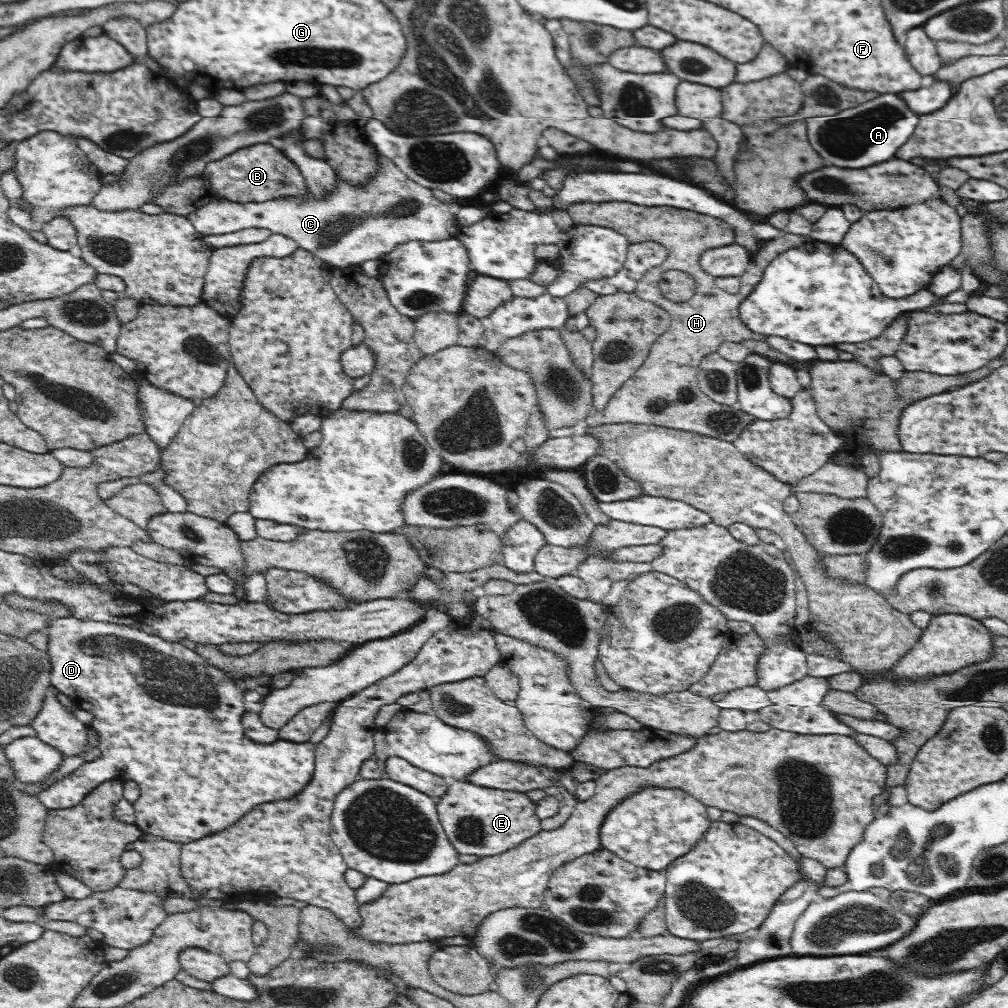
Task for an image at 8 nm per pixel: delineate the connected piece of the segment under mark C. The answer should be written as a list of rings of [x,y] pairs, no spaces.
[[[379,156],[377,164],[379,164],[377,171],[371,175],[371,179],[365,185],[352,185],[340,177],[335,189],[325,200],[315,200],[310,193],[303,197],[290,195],[260,203],[233,202],[220,196],[220,201],[196,210],[186,218],[201,236],[217,236],[246,229],[266,229],[272,234],[292,238],[293,241],[298,242],[300,248],[312,252],[326,265],[330,264],[337,268],[360,265],[366,260],[377,260],[404,243],[437,242],[459,236],[462,227],[459,226],[453,207],[443,204],[432,190],[406,176],[388,157]]]

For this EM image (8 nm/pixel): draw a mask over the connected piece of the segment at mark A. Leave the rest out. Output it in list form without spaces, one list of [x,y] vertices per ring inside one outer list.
[[[878,94],[874,100],[855,106],[848,110],[838,112],[832,116],[816,116],[807,118],[808,140],[816,152],[824,157],[826,166],[838,166],[840,168],[868,168],[880,162],[886,162],[894,158],[897,150],[912,136],[916,122],[919,122],[919,114],[910,110],[910,106],[900,97],[900,94],[883,96]]]

